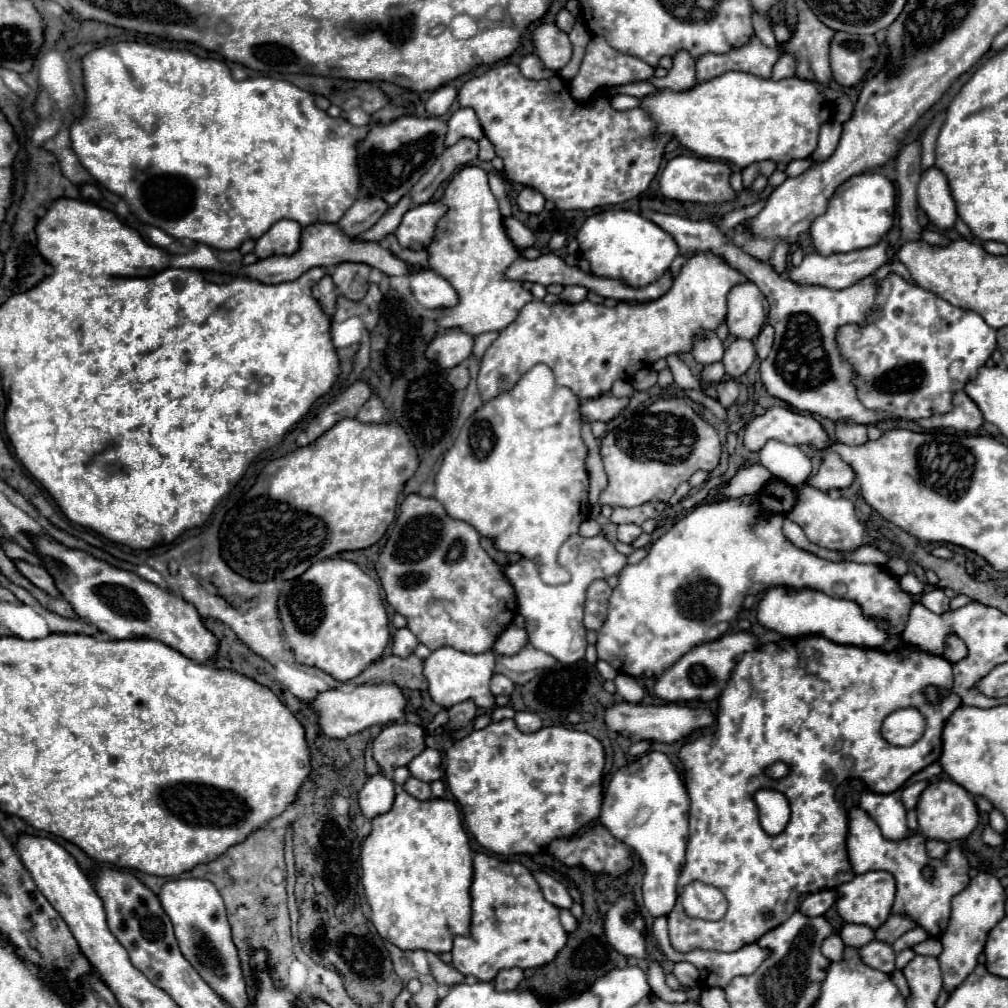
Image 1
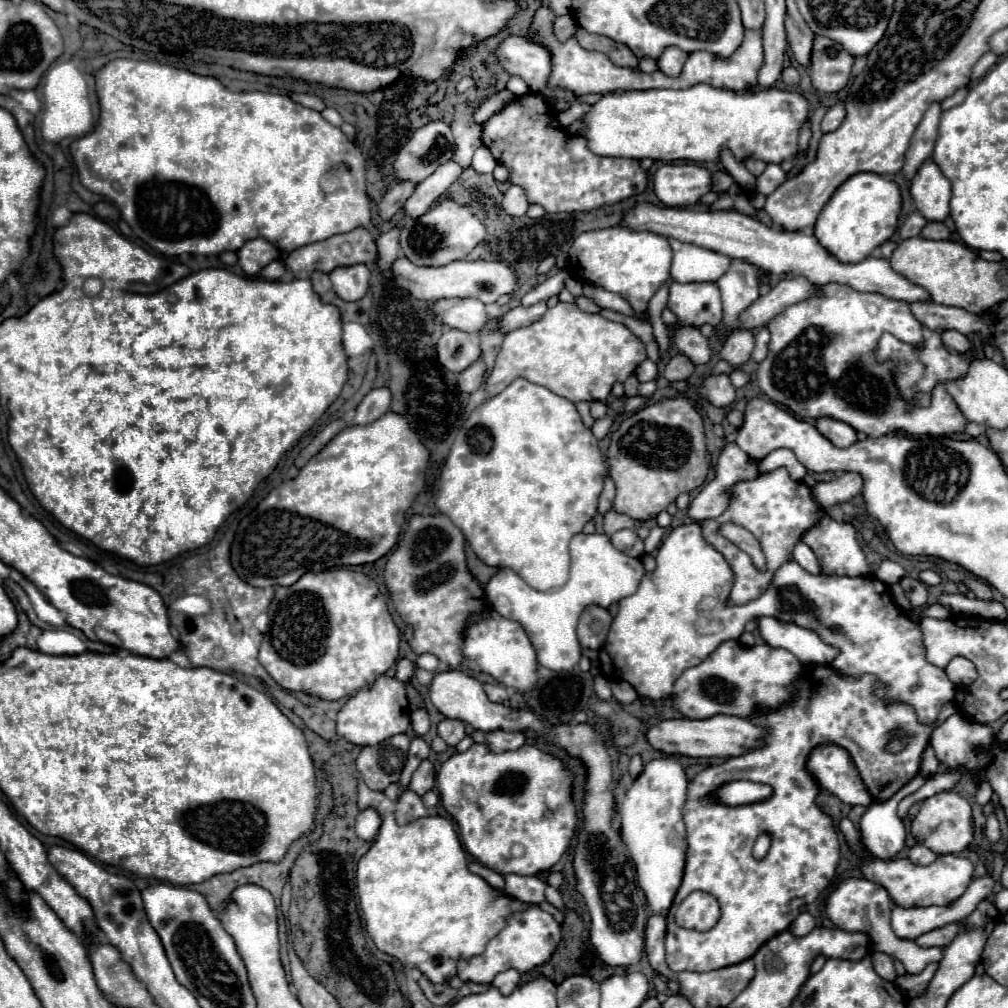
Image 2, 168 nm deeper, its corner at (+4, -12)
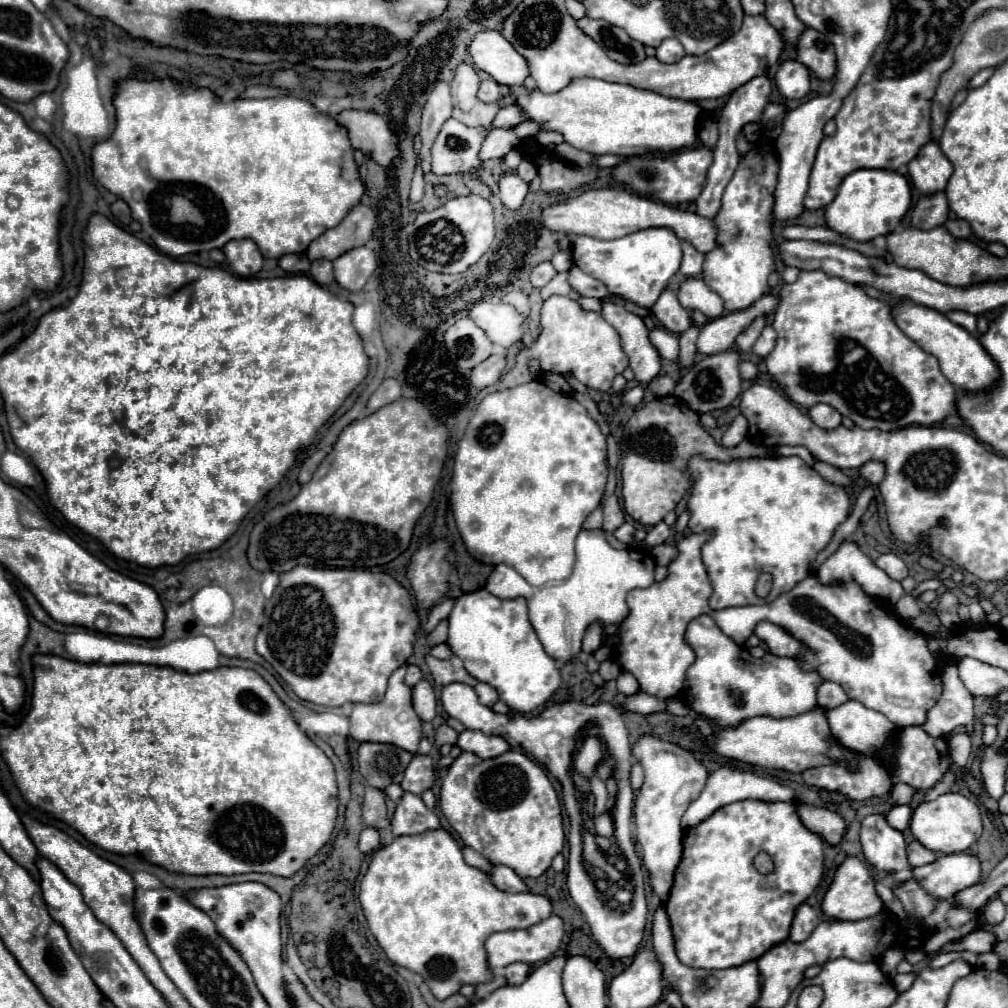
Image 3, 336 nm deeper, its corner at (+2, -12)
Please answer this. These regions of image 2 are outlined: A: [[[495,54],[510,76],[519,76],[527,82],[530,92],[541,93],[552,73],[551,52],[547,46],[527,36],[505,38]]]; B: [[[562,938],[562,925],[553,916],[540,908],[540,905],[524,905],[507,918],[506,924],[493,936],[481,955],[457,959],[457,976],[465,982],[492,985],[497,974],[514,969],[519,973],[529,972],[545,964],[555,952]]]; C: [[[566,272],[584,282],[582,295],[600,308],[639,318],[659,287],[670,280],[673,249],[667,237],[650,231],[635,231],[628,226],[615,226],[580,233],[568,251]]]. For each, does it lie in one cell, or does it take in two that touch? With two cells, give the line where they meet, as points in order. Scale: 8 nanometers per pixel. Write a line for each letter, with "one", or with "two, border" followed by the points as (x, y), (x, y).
A: one
B: one
C: two, border (584, 283), (594, 283), (608, 291), (618, 293), (639, 315)

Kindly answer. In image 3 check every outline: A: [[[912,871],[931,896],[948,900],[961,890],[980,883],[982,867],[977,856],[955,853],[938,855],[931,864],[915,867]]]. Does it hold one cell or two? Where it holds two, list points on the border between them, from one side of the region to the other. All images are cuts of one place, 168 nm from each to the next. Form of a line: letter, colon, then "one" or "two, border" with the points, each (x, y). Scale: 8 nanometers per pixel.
A: one

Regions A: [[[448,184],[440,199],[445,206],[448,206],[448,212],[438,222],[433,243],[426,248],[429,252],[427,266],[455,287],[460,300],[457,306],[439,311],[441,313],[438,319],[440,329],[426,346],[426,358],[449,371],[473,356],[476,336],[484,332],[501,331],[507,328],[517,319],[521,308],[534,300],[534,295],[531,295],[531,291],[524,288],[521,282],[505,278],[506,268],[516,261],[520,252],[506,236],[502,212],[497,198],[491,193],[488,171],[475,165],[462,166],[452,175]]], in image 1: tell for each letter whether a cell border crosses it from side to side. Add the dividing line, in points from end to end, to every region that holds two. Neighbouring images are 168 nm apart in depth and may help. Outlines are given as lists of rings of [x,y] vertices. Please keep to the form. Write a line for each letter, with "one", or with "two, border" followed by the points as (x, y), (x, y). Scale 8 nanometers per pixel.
A: two, border (440, 329), (442, 327), (455, 326), (467, 331), (474, 337)

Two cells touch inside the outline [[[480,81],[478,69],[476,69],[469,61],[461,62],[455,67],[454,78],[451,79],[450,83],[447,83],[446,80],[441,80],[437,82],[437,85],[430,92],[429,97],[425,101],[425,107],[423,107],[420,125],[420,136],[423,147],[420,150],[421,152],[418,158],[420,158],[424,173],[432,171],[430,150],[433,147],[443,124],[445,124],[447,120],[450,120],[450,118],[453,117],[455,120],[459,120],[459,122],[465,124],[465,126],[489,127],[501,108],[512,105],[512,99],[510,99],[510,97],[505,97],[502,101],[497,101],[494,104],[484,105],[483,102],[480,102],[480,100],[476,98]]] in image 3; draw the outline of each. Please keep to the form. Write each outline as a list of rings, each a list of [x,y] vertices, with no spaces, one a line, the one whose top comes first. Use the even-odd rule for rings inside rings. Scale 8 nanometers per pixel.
[[[461,62],[455,67],[454,78],[450,82],[452,117],[465,126],[489,127],[501,108],[512,105],[510,97],[488,105],[480,102],[476,98],[480,81],[478,69],[471,62]]]
[[[446,80],[437,82],[437,85],[430,92],[423,107],[422,120],[420,125],[420,136],[422,148],[418,158],[422,164],[424,173],[432,171],[432,159],[430,150],[447,120],[452,117],[452,97],[450,83]]]

